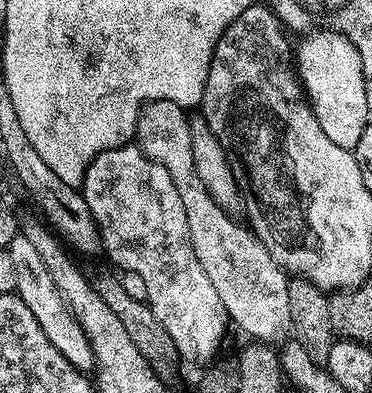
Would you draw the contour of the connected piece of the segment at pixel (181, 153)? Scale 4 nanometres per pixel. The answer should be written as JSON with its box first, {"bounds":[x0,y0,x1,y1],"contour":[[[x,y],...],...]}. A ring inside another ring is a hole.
{"bounds":[136,99,290,341],"contour":[[[151,99],[142,104],[142,112],[136,124],[136,143],[142,152],[152,161],[164,165],[176,181],[176,189],[180,189],[180,201],[184,201],[184,209],[188,213],[188,229],[192,237],[192,249],[196,249],[196,257],[200,265],[204,265],[204,273],[208,273],[208,281],[212,281],[216,289],[216,297],[224,305],[231,324],[235,323],[244,334],[250,335],[254,341],[274,341],[277,335],[287,334],[290,326],[288,311],[288,275],[268,253],[266,246],[258,240],[249,226],[241,227],[235,216],[229,215],[208,193],[204,181],[198,176],[196,161],[192,153],[192,133],[190,132],[190,115],[187,108],[176,105],[176,101]]]}

